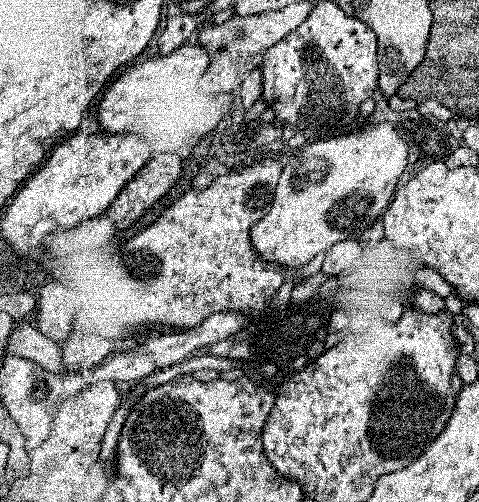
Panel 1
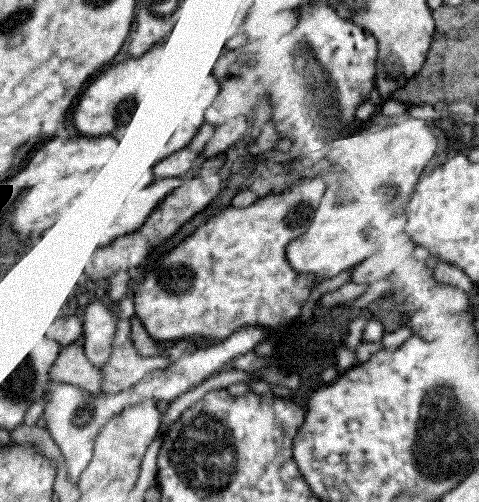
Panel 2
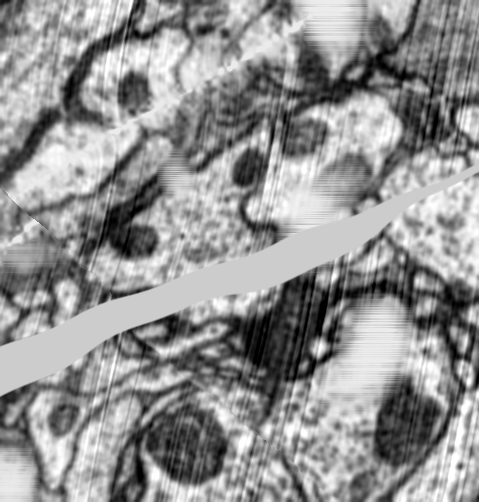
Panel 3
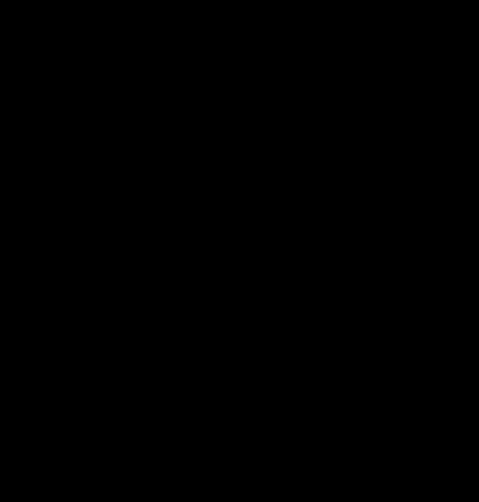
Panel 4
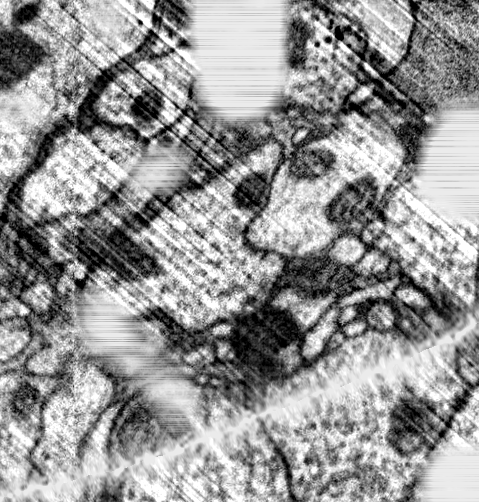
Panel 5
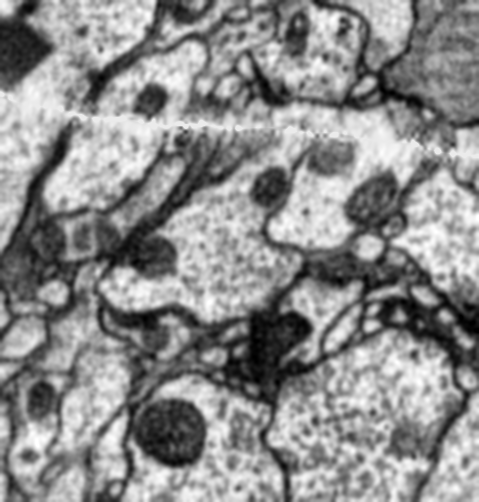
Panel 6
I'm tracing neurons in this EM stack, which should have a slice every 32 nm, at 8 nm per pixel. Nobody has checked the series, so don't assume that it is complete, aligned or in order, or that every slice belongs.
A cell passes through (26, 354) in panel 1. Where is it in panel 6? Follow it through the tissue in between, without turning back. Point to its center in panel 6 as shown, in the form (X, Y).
(27, 334)

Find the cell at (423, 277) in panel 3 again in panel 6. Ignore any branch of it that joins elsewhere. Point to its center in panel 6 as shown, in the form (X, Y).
(423, 293)

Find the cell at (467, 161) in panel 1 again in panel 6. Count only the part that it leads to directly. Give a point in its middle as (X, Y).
(465, 169)

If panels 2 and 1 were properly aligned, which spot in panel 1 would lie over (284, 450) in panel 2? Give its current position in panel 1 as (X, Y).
(251, 435)

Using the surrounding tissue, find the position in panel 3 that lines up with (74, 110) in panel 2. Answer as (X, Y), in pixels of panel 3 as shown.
(76, 87)

